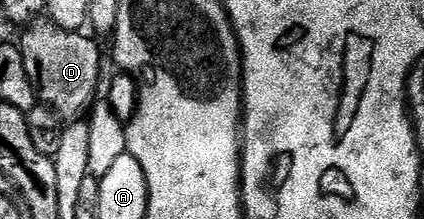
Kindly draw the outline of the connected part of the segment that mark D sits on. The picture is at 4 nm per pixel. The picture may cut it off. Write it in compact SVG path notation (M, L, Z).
M35 20L22 32L23 39L18 39L17 45L25 60L25 72L29 72L29 84L33 84L36 99L42 105L51 107L60 119L82 119L97 98L95 89L99 86L99 46L94 42L96 39L86 38L86 33L83 32L61 28L50 20Z

